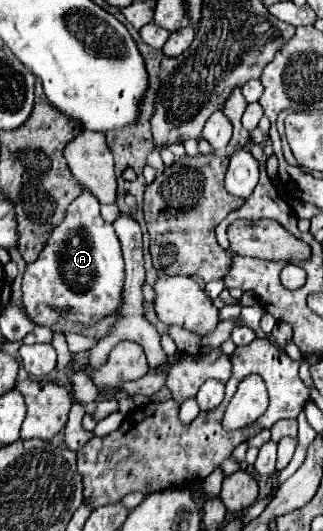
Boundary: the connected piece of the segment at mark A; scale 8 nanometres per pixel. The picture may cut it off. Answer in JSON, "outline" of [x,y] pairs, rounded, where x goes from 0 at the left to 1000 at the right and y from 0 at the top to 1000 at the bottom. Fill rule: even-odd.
{"outline":[[[260,358],[211,388],[198,418],[167,429],[118,490],[80,505],[68,527],[74,576],[105,606],[161,621],[211,621],[229,606],[285,614],[310,599],[353,591],[372,576],[378,527],[384,493],[372,456],[347,422],[328,422],[310,407],[310,380],[297,380],[297,369],[279,358]],[[155,580],[211,584],[180,588]]]}

